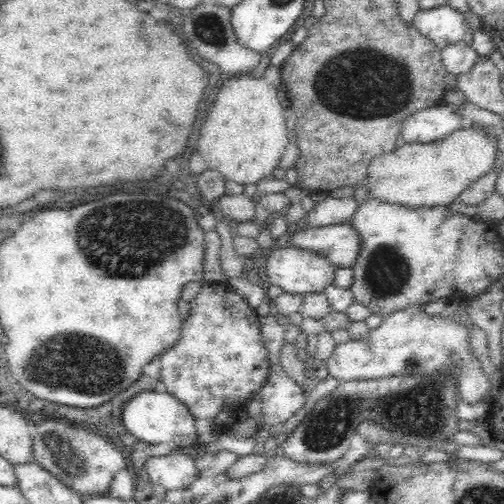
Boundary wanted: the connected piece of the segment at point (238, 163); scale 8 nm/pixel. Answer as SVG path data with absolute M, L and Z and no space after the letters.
M259 73L258 76L242 76L226 82L216 96L212 110L208 112L208 120L200 132L197 149L209 170L218 172L226 181L252 186L260 182L264 176L271 176L279 167L288 141L288 129L284 119L284 107L278 99L276 87L270 85Z

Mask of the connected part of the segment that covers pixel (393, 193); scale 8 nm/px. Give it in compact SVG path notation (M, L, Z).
M468 125L452 132L452 135L446 136L446 138L432 143L406 144L400 142L396 148L392 149L392 152L384 152L370 162L368 176L362 184L368 190L368 199L395 204L396 207L418 209L449 205L451 202L457 201L460 194L474 180L478 180L480 176L484 176L488 170L494 168L496 147L496 143L488 140L480 126L469 127Z

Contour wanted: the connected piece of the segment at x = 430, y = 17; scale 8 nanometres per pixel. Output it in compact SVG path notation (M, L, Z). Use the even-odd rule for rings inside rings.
M447 5L418 9L413 26L436 45L445 47L464 38L467 31L466 16Z

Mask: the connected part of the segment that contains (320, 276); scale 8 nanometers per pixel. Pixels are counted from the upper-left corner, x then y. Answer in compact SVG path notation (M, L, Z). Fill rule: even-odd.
M302 247L278 248L268 254L266 260L266 276L272 285L279 286L284 292L302 296L326 291L334 285L336 270L339 266L332 263L328 256L320 251L308 250Z

